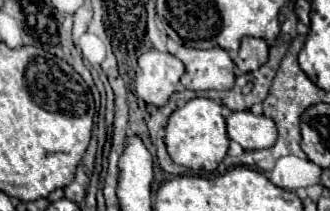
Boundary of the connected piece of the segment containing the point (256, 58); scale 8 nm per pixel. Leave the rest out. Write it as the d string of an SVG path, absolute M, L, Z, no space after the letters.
M245 36L241 40L241 48L235 56L235 64L241 72L253 72L259 70L269 58L269 46L265 40L261 38L253 38L253 36Z

